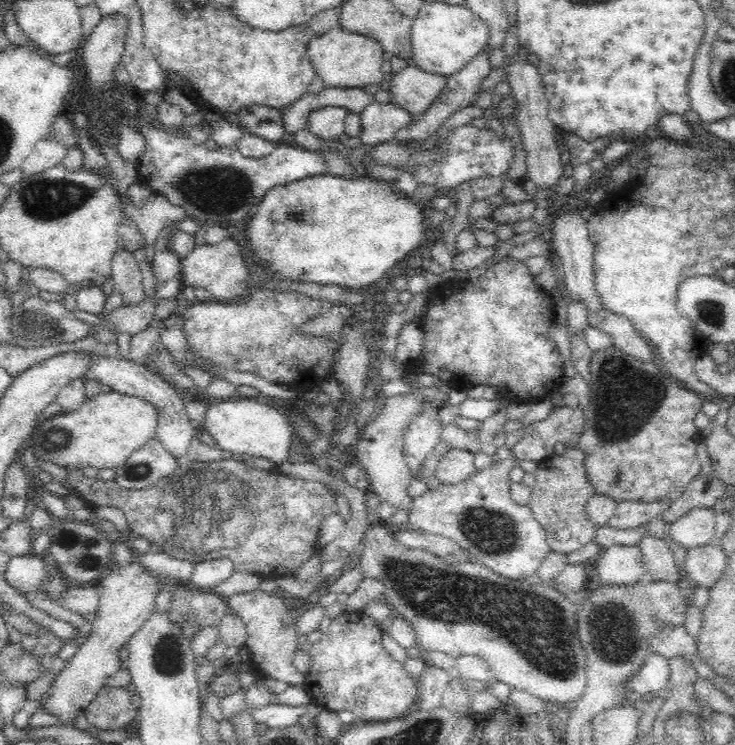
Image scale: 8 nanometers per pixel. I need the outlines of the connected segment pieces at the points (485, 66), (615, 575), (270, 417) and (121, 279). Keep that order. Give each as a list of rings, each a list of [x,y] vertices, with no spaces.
[[[488,48],[488,50],[484,51],[481,55],[473,58],[472,62],[469,65],[466,65],[459,73],[447,77],[447,85],[441,92],[441,95],[436,99],[436,102],[432,104],[425,113],[417,116],[409,129],[400,129],[400,132],[397,132],[394,138],[396,140],[400,139],[400,142],[402,142],[402,140],[416,142],[432,138],[432,136],[436,136],[442,124],[447,121],[450,116],[459,110],[462,110],[462,108],[474,106],[474,104],[479,102],[480,95],[483,91],[482,83],[493,69],[488,62],[490,51],[491,48]]]
[[[636,545],[608,547],[594,565],[598,580],[608,585],[631,585],[646,578],[642,553]]]
[[[250,398],[220,400],[220,404],[210,401],[204,415],[204,425],[200,427],[201,430],[212,436],[216,448],[230,452],[239,459],[266,458],[280,463],[288,460],[290,451],[295,446],[290,422],[270,404],[262,404]]]
[[[121,245],[111,262],[111,276],[114,278],[114,294],[120,292],[124,306],[138,305],[145,298],[139,262],[126,245]]]

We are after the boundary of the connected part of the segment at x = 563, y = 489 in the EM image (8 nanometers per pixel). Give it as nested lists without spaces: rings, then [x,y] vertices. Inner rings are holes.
[[[572,444],[566,448],[564,454],[558,456],[552,455],[550,459],[539,462],[535,471],[536,484],[532,489],[531,510],[535,519],[544,529],[546,540],[554,552],[562,552],[564,554],[573,553],[579,548],[584,548],[587,544],[595,542],[600,525],[593,522],[587,513],[586,505],[590,499],[597,494],[595,488],[589,484],[589,478],[585,469],[585,455],[580,444]]]

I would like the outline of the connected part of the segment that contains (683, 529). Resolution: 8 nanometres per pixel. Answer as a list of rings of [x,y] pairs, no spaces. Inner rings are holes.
[[[696,506],[677,518],[671,529],[678,544],[695,549],[715,543],[716,519],[713,508]]]

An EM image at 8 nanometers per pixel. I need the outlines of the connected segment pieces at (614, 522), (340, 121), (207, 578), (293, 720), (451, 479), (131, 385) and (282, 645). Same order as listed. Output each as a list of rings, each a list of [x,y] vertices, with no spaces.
[[[621,502],[618,503],[616,514],[608,521],[607,526],[614,530],[634,530],[639,526],[646,525],[652,518],[664,513],[664,508],[660,510],[658,504],[652,506],[641,502]]]
[[[322,106],[308,114],[306,128],[316,138],[322,140],[340,140],[346,134],[345,120],[350,114],[348,110],[337,106]]]
[[[212,559],[195,563],[194,574],[189,586],[200,590],[211,590],[228,580],[235,572],[233,562],[230,559]]]
[[[270,704],[253,709],[250,714],[256,725],[266,725],[268,729],[284,729],[295,726],[307,712],[304,707]]]
[[[448,450],[438,462],[435,476],[442,484],[459,484],[475,472],[474,459],[471,452]]]
[[[98,355],[91,369],[85,374],[85,379],[95,378],[102,384],[111,386],[118,394],[136,395],[150,401],[156,409],[156,418],[158,418],[155,430],[155,438],[164,445],[164,449],[174,455],[175,458],[182,461],[187,454],[190,444],[199,434],[199,430],[195,427],[195,422],[188,419],[186,410],[184,409],[184,399],[176,392],[176,386],[172,386],[170,382],[164,380],[160,375],[154,374],[147,369],[146,365],[135,364],[134,361],[126,361],[121,357],[106,357]]]
[[[259,588],[249,592],[237,593],[225,598],[228,610],[239,616],[247,625],[248,644],[245,648],[254,655],[251,669],[290,686],[301,685],[306,674],[296,671],[293,666],[293,657],[297,650],[298,633],[294,619],[291,617],[290,607],[284,604],[279,594],[271,588]]]

